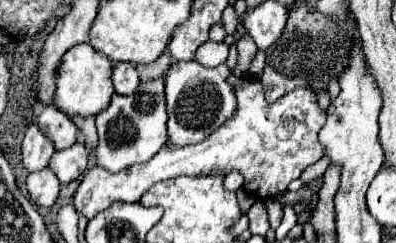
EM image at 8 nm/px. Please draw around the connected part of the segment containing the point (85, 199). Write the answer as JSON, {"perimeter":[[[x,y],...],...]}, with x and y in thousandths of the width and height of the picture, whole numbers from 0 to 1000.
{"perimeter":[[[614,325],[614,342],[593,358],[593,391],[598,449],[588,481],[578,481],[563,523],[553,523],[508,588],[467,605],[422,588],[381,663],[331,679],[306,712],[275,712],[245,679],[230,687],[184,802],[194,868],[230,901],[250,868],[270,860],[285,827],[346,835],[381,761],[417,737],[442,737],[452,720],[568,728],[583,704],[604,704],[619,728],[619,786],[649,819],[679,819],[720,794],[725,761],[750,737],[770,687],[816,646],[816,605],[801,556],[821,506],[821,465],[801,432],[801,391],[765,358],[715,391],[694,424],[674,424],[664,399],[664,350],[649,325]]]}

